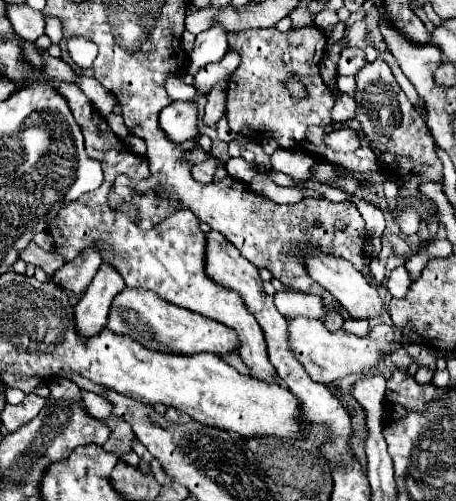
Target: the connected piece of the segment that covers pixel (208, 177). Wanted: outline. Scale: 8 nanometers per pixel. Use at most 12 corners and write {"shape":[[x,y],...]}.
{"shape":[[212,160],[192,166],[196,182],[212,182],[216,164]]}

